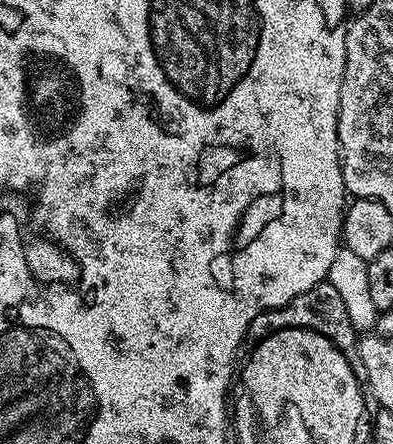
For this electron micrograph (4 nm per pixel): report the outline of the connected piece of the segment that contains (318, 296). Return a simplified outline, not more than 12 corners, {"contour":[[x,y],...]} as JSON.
{"contour":[[329,282],[284,307],[257,314],[248,336],[260,341],[289,327],[311,328],[366,369],[347,305]]}

